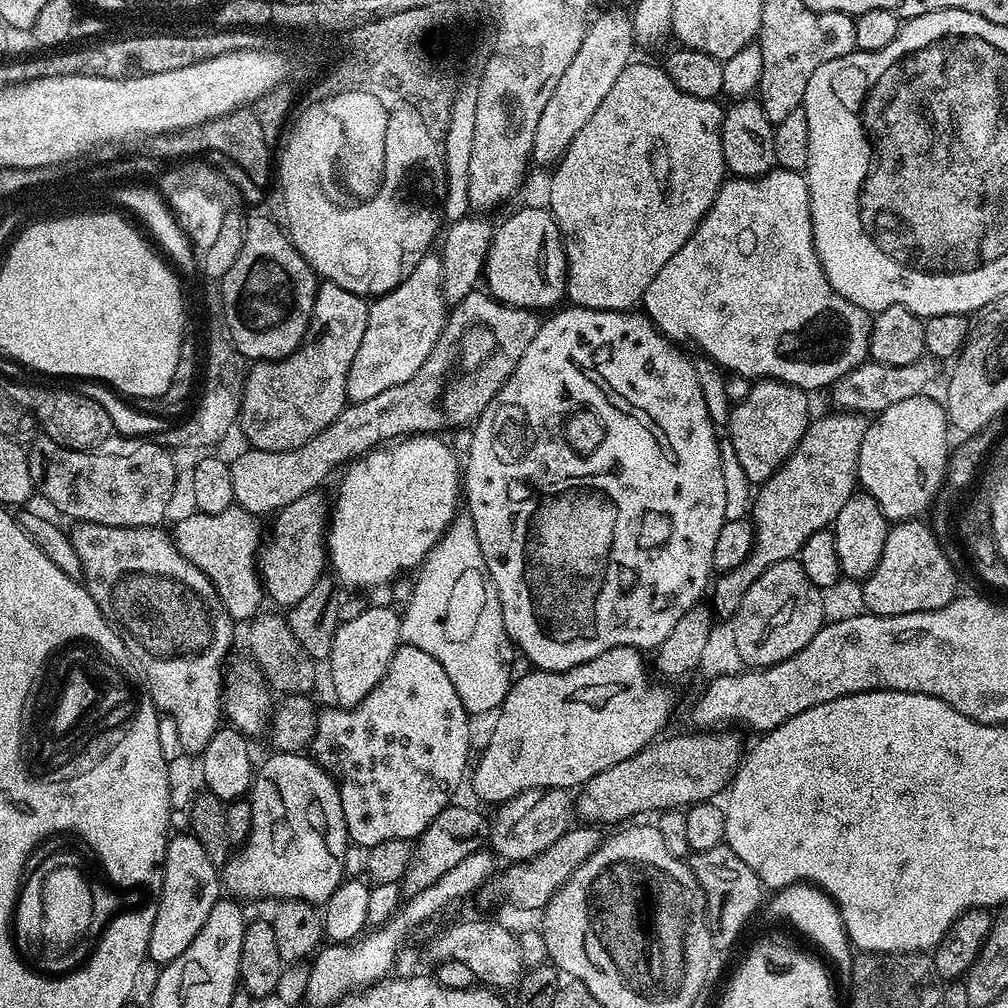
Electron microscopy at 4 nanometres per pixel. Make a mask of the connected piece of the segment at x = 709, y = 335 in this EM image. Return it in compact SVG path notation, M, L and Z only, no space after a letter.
M775 167L764 176L738 176L725 179L724 185L718 190L710 210L702 218L700 225L694 230L694 234L654 274L654 282L646 286L642 301L643 315L655 324L658 331L673 342L689 340L701 348L707 359L713 360L725 373L738 376L747 376L749 380L756 382L761 380L785 380L787 384L793 384L795 388L813 390L812 388L824 388L835 385L848 372L853 372L859 364L869 359L868 347L870 346L870 334L872 333L872 320L870 314L864 308L859 308L854 302L842 298L830 286L826 274L820 265L820 259L816 248L812 244L812 207L810 206L810 194L808 193L808 178L805 173L791 172L782 167Z

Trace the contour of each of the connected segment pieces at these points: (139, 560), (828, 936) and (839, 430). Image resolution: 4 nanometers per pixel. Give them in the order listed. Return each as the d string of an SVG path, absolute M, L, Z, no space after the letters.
M86 522L85 524L77 523L76 529L71 529L72 545L74 550L78 550L78 562L82 562L82 570L84 571L84 579L82 581L87 588L90 598L94 598L94 602L98 602L98 610L102 610L104 617L108 619L108 625L112 627L122 638L122 642L126 646L129 657L138 667L144 671L144 680L148 683L148 692L151 703L155 704L161 713L172 715L172 720L176 723L176 740L180 743L179 751L181 753L199 754L203 752L206 742L210 742L210 738L214 738L216 729L222 724L222 669L225 667L226 659L224 655L228 652L228 647L232 644L232 627L234 621L224 607L220 605L220 600L216 596L216 587L206 578L206 574L202 574L202 570L198 570L198 566L194 566L187 560L183 554L176 549L175 539L171 535L168 536L163 531L163 527L155 528L119 528L118 526L102 526L94 522Z
M807 881L777 889L771 896L773 896L772 900L770 898L766 904L769 918L786 922L808 936L832 960L838 972L836 973L837 981L839 983L842 981L844 984L851 983L853 962L856 956L836 901L830 899L819 887Z
M836 410L833 413L817 420L815 417L786 463L766 483L759 485L750 513L756 529L752 552L742 566L719 573L710 588L710 607L717 617L735 617L742 598L746 598L746 590L750 590L774 562L793 559L812 534L827 529L835 521L838 510L842 510L857 491L858 454L869 421L854 412Z

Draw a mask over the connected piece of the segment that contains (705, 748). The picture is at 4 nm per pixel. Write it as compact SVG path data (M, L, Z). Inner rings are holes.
M688 730L685 736L672 736L669 740L657 739L642 749L638 754L626 758L626 762L618 762L618 766L610 766L610 770L602 770L594 774L579 789L574 800L574 812L581 821L592 826L605 826L640 818L643 812L659 813L669 808L683 809L685 806L703 804L723 793L732 783L736 769L740 767L742 748L740 740L732 730Z

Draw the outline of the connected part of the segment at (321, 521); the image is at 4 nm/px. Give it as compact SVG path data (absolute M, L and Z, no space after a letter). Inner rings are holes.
M319 491L308 492L298 502L290 502L290 506L275 513L272 529L267 529L266 539L258 553L258 575L262 581L263 591L276 604L291 606L302 602L310 590L314 590L316 583L322 579L326 572L326 521L330 516L327 503L320 501Z

